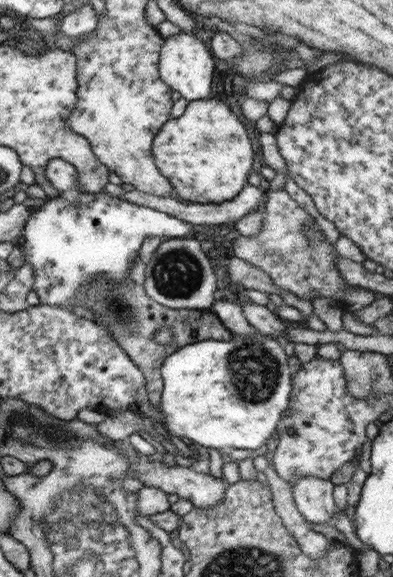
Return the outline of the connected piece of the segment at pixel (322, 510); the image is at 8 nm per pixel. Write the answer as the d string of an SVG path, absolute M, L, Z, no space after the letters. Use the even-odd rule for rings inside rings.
M301 476L290 483L295 507L310 524L329 523L337 509L331 497L333 486L329 480L311 476Z

